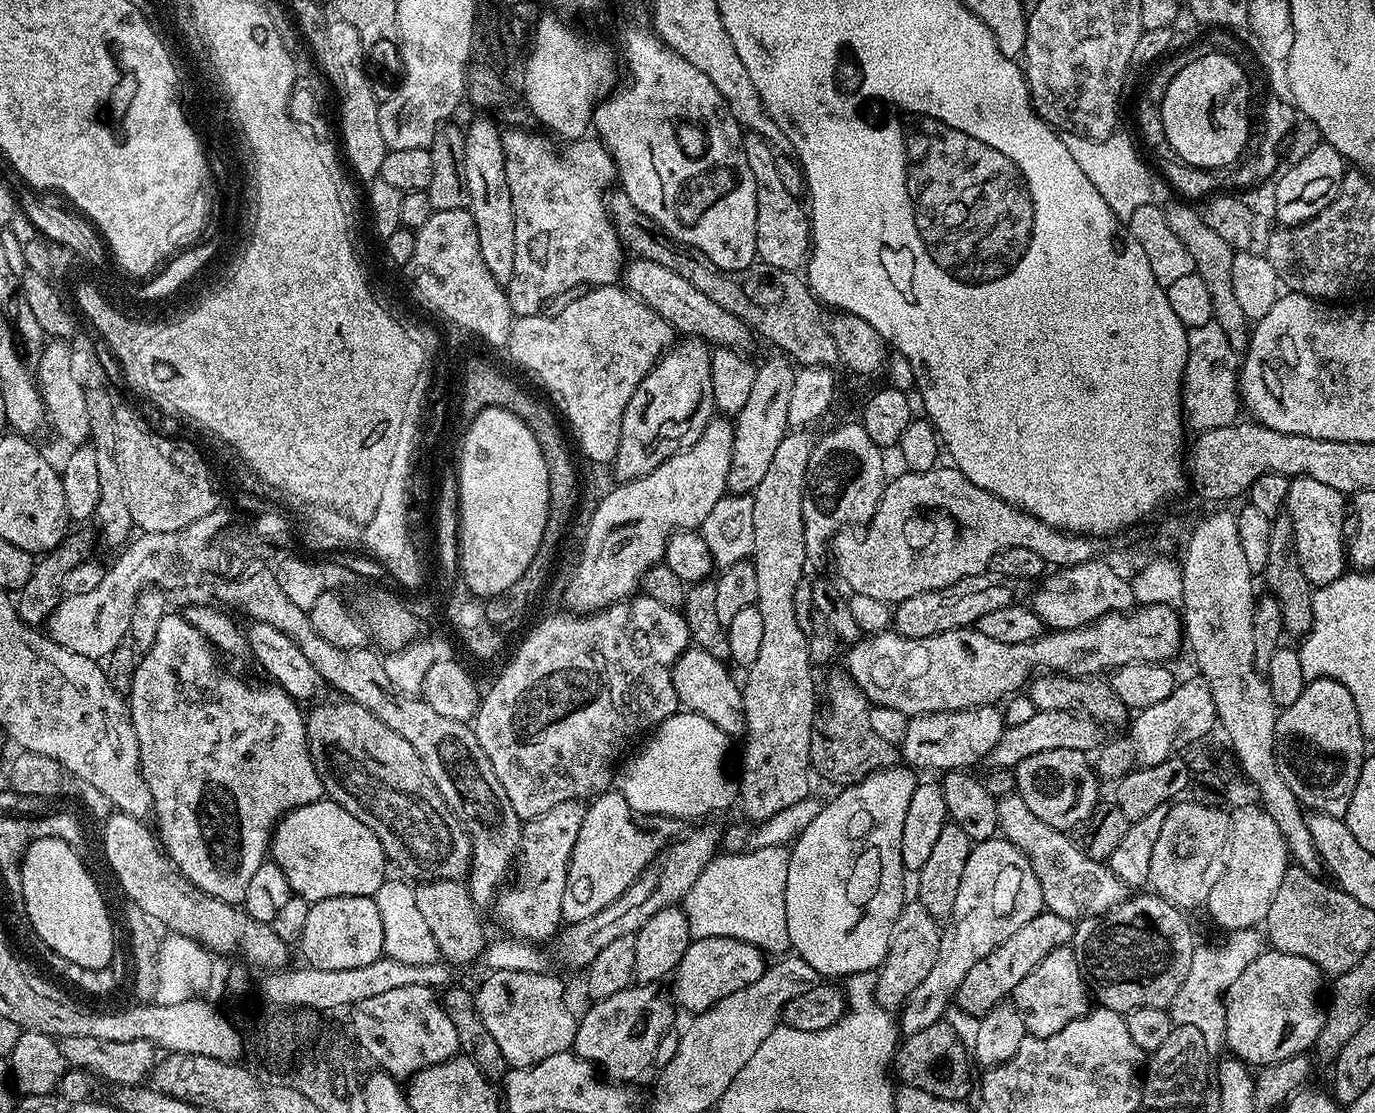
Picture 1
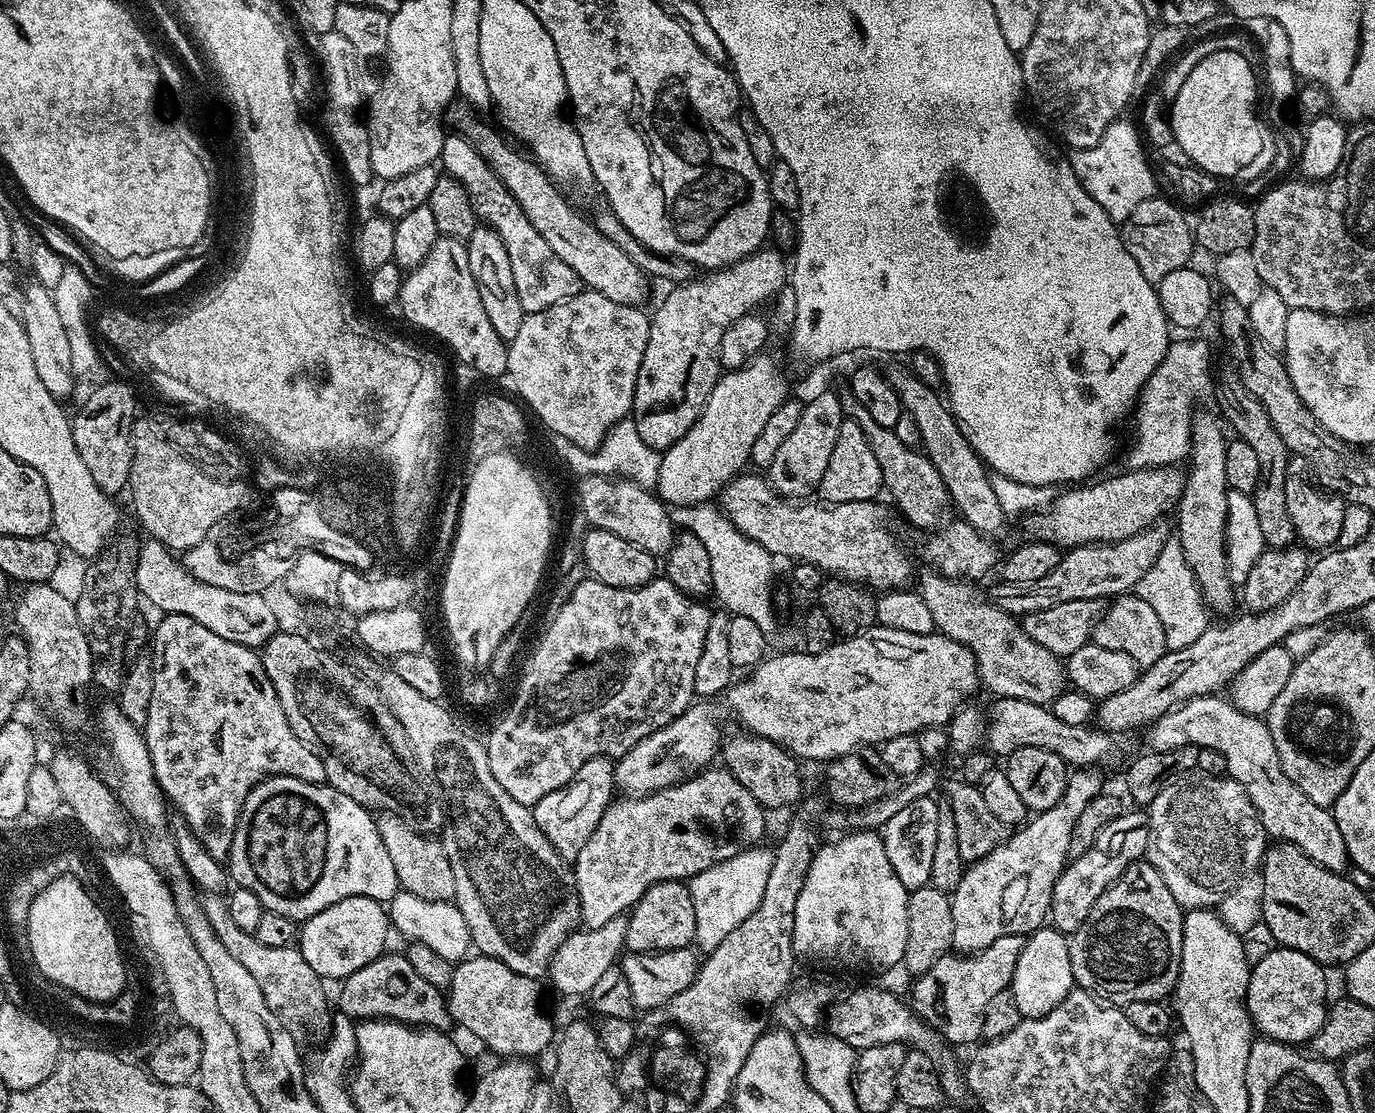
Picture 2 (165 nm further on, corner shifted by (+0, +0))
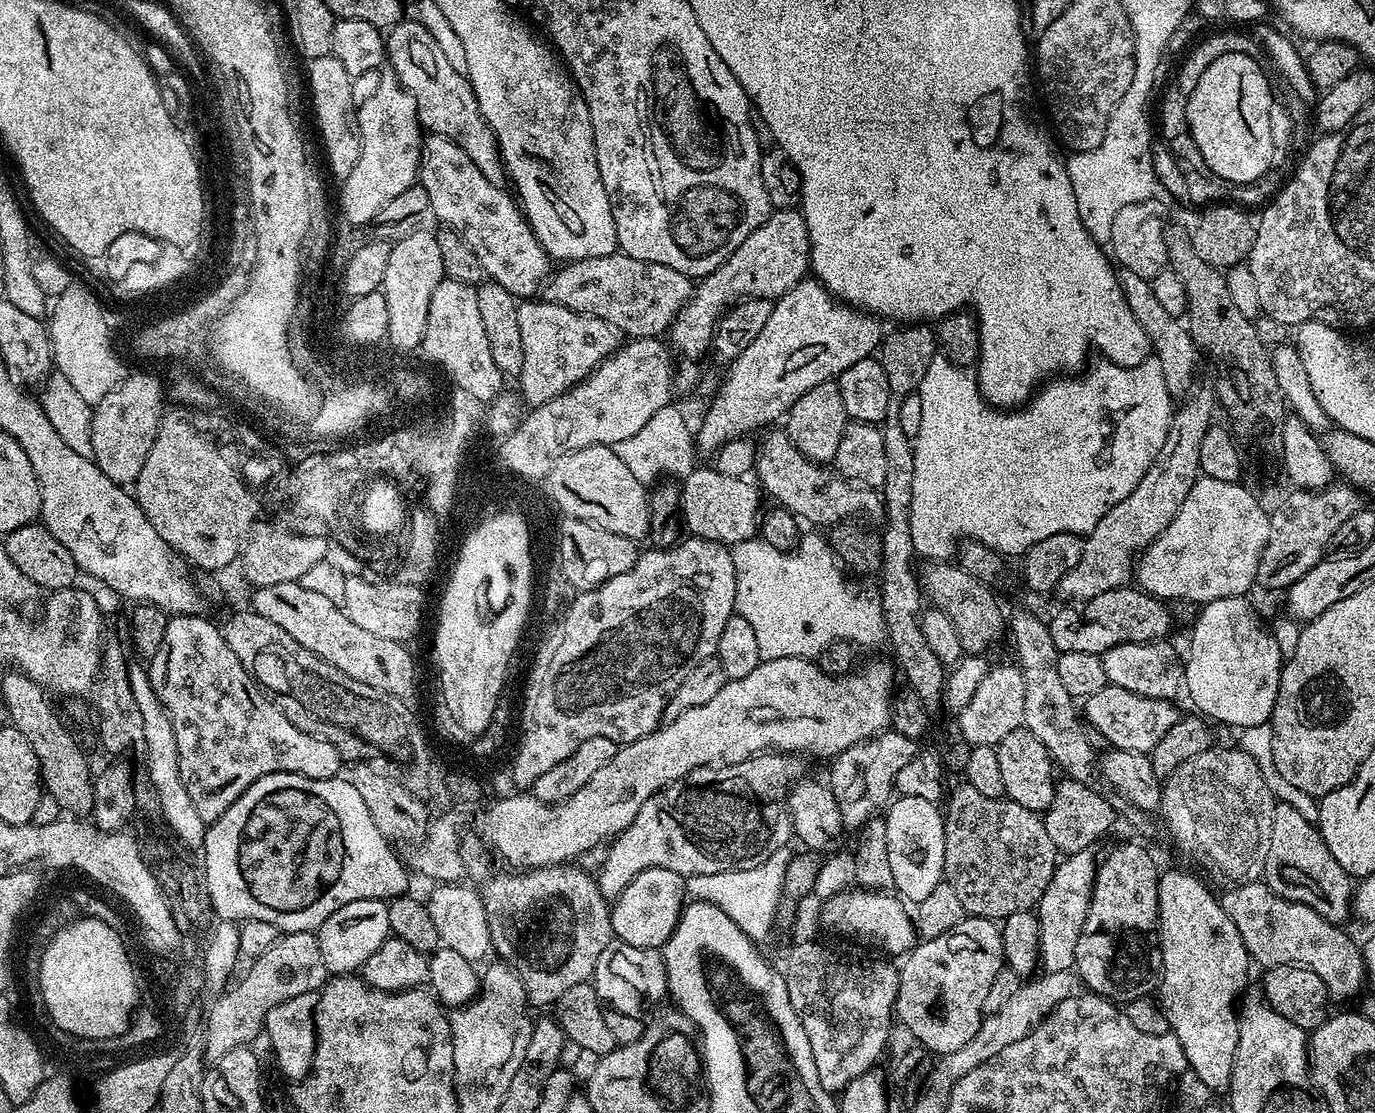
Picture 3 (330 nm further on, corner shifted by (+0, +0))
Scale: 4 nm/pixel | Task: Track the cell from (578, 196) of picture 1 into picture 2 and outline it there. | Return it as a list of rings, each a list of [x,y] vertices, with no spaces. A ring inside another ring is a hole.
[[[459,134],[445,135],[439,163],[442,168],[444,164],[443,171],[466,190],[472,209],[476,211],[477,221],[492,228],[502,238],[506,254],[510,254],[514,287],[518,289],[518,302],[522,302],[525,314],[541,312],[581,292],[582,285],[578,274],[574,274],[574,270],[570,270],[570,266],[566,266],[562,258],[553,254],[550,246],[546,246],[546,238],[542,238],[542,234],[538,234],[538,230],[530,226],[530,218],[522,214],[522,206],[518,206],[510,190],[467,138]]]

